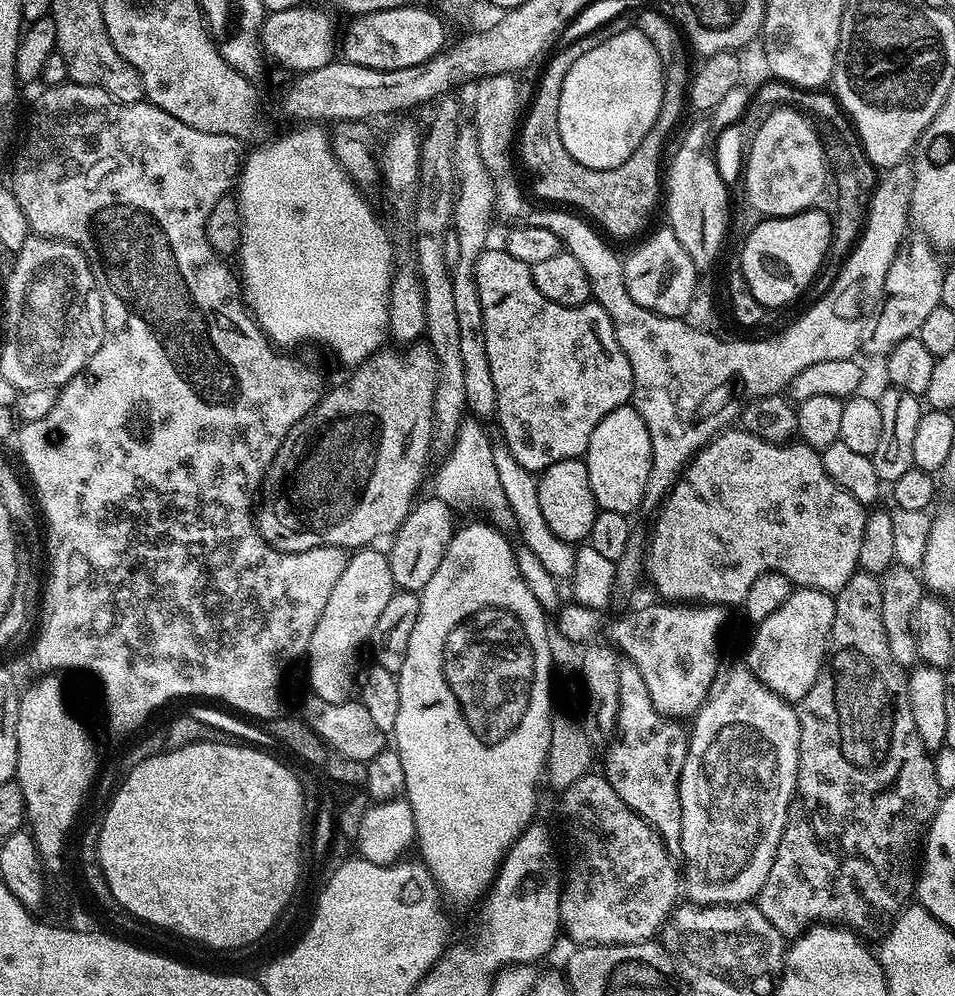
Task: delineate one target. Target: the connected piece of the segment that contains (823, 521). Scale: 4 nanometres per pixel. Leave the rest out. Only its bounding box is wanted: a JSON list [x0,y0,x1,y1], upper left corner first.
[646,430,868,606]

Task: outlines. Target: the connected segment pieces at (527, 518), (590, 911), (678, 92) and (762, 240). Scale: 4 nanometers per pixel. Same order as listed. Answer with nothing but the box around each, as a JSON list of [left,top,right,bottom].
[[493,446,576,574],[559,774,682,946],[518,8,690,237],[738,211,832,309]]

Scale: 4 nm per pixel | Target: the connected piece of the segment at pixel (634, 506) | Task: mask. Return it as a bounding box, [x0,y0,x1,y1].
[586,403,652,517]

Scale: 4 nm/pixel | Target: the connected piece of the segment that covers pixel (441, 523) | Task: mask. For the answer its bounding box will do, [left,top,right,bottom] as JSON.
[386,494,458,594]

